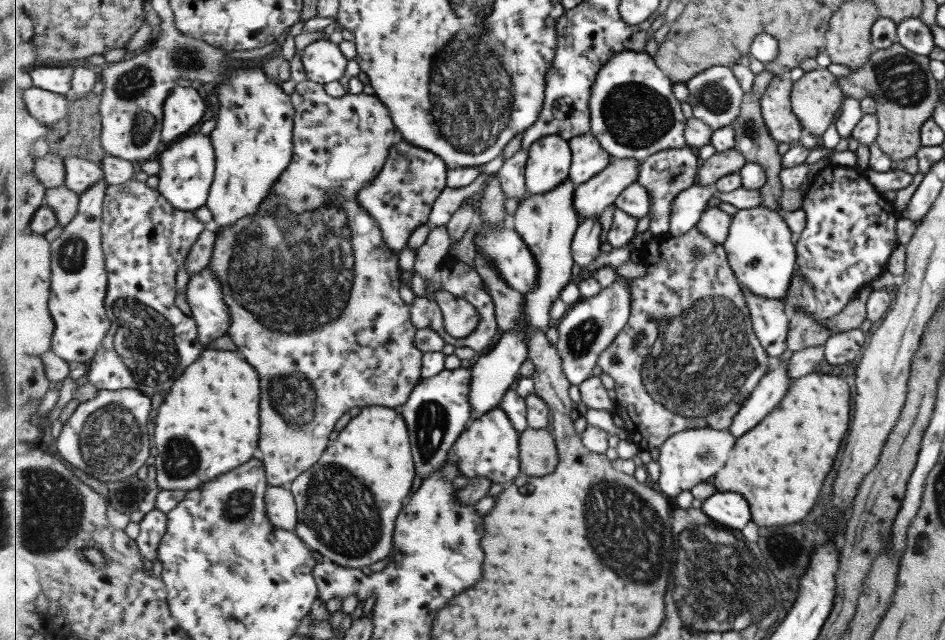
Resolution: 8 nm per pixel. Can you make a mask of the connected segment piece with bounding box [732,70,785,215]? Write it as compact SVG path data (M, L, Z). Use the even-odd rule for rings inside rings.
M766 70L757 74L755 86L749 92L745 93L741 114L737 116L737 122L735 122L732 127L735 129L735 149L741 151L745 155L745 158L748 159L748 162L759 162L766 170L767 183L765 184L765 187L759 191L761 193L761 206L769 207L783 215L785 214L785 211L780 210L779 205L777 204L779 194L783 191L781 183L779 183L781 155L777 153L777 143L773 140L773 137L768 131L769 127L766 125L761 112L762 94L767 90L767 87L769 87L769 84L773 81L774 77L773 73Z

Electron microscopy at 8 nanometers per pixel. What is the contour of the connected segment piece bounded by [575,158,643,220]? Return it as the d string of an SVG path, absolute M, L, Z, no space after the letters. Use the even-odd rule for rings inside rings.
M616 159L597 177L577 186L575 203L581 219L599 216L607 206L615 205L621 192L638 182L642 163L637 159Z

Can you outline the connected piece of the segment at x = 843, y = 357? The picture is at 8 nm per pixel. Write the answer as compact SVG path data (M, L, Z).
M858 328L829 335L823 344L823 358L831 365L845 365L855 356L861 354L863 348L863 331Z

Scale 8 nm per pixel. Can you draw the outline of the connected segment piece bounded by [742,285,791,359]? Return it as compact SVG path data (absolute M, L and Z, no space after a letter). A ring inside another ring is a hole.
M742 285L750 310L757 338L774 359L787 349L790 315L785 301L756 295L748 286Z

